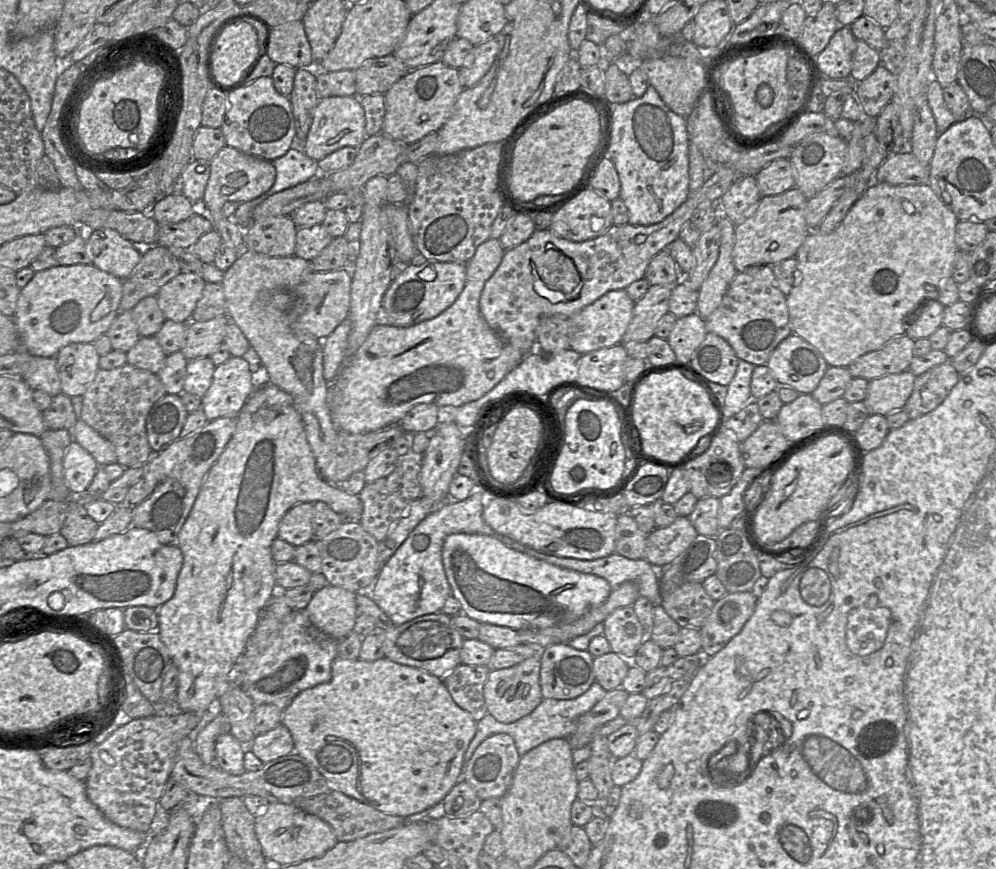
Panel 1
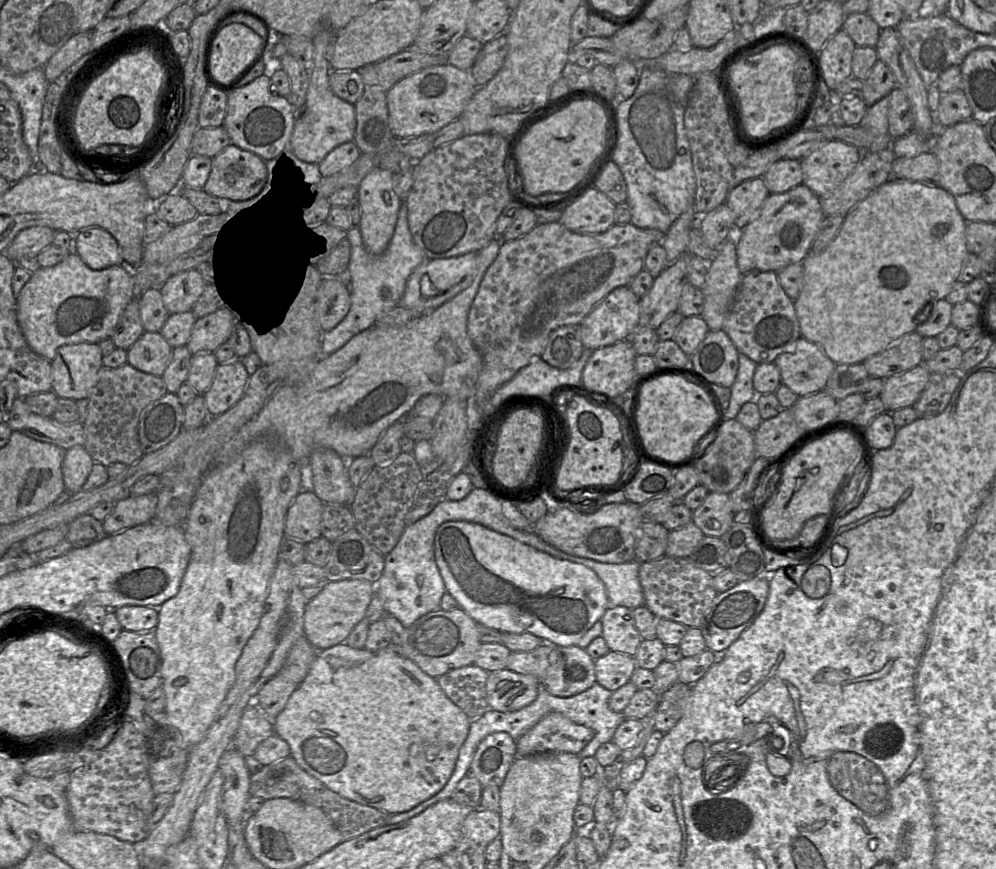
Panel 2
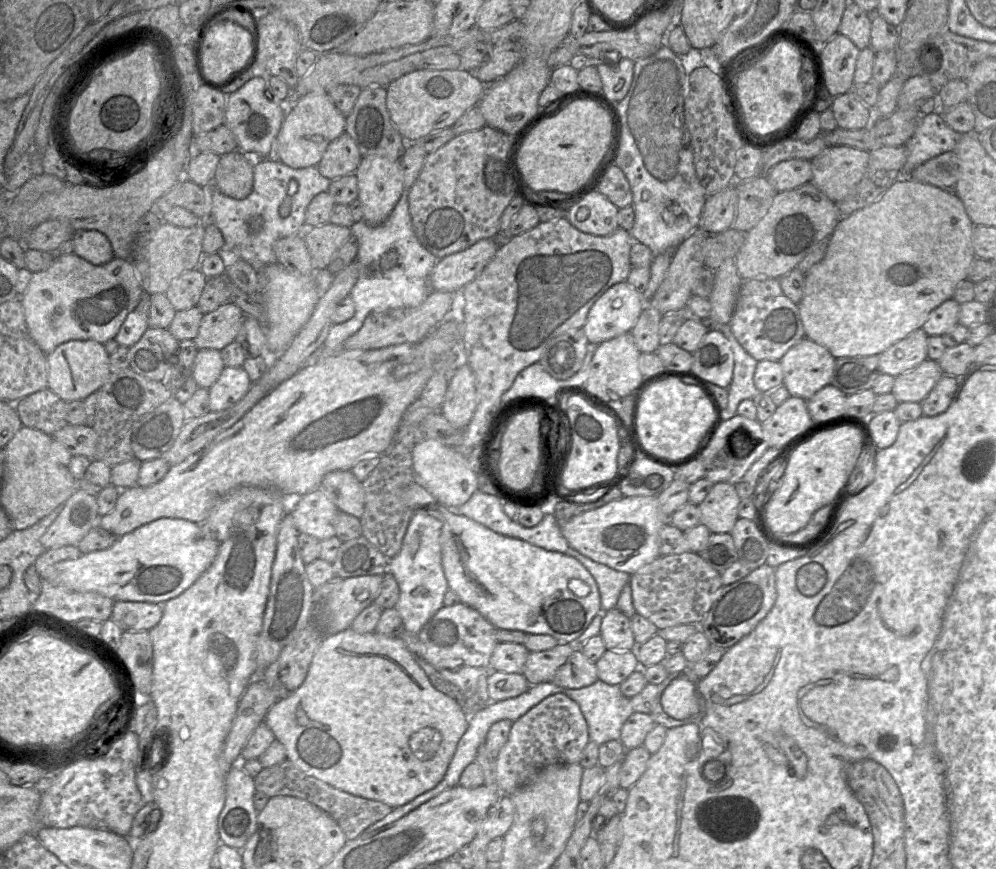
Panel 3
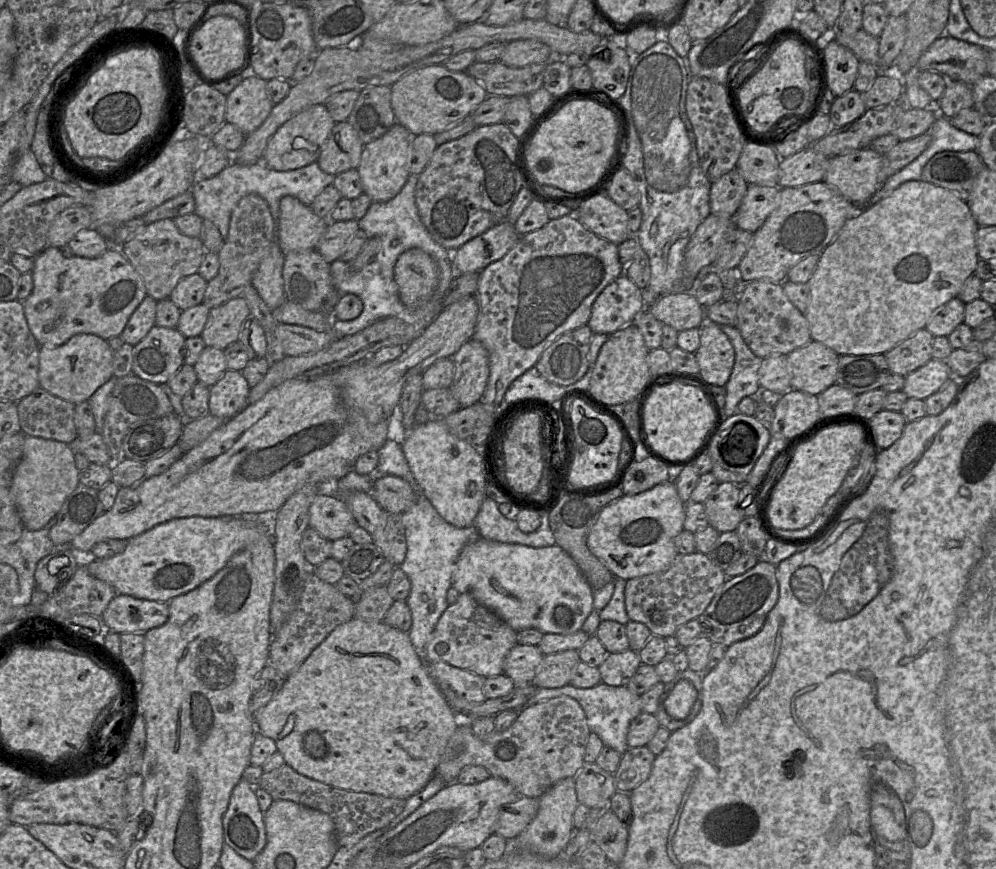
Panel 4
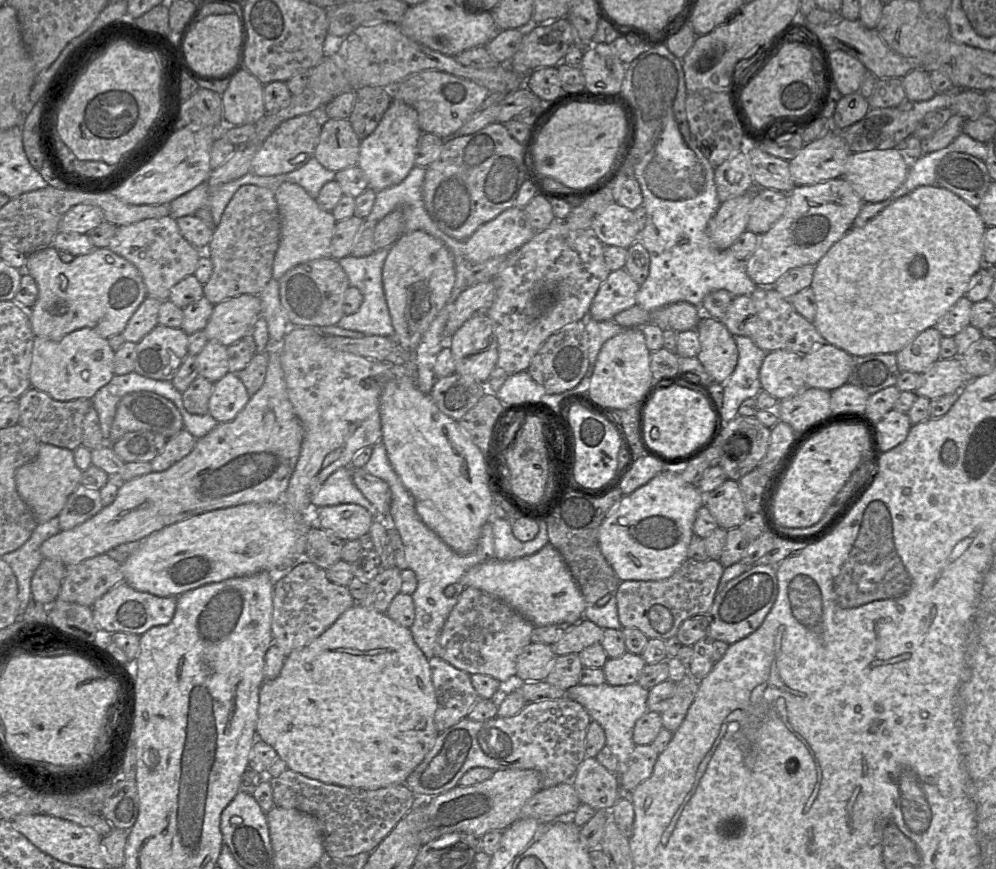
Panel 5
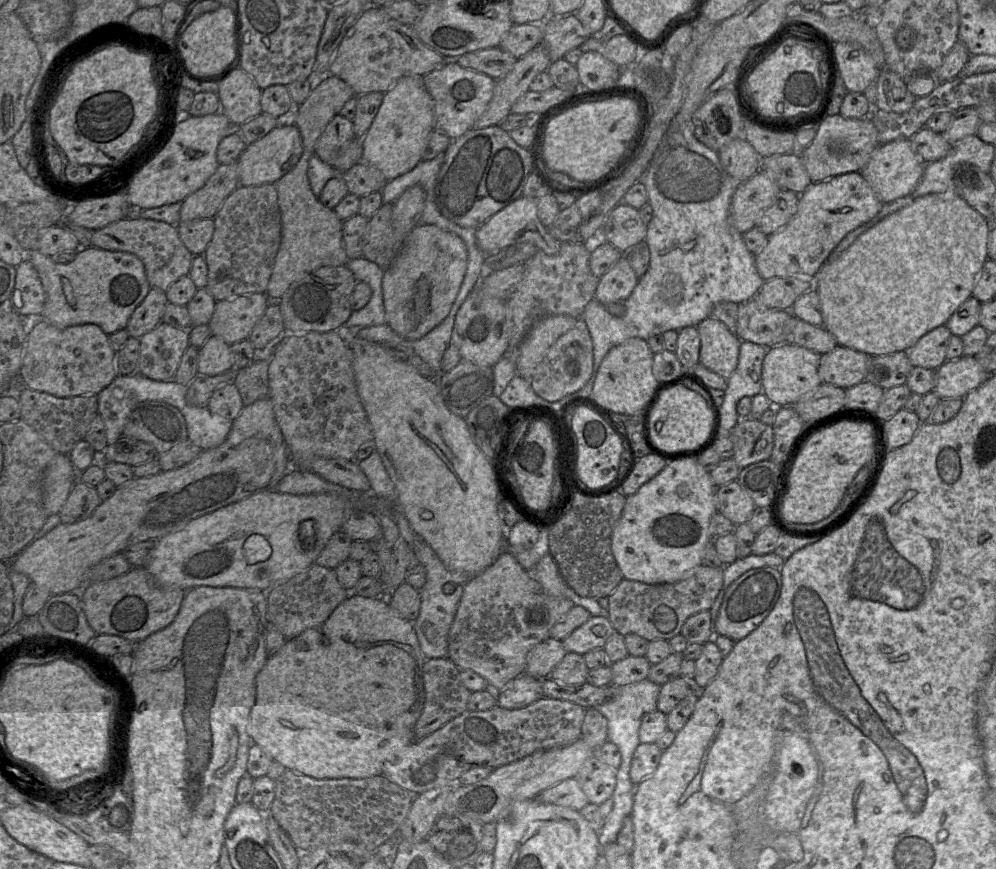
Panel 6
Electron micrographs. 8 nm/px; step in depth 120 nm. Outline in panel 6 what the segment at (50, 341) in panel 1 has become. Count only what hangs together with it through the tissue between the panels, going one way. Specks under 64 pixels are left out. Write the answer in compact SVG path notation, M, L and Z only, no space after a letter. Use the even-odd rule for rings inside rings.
M81 247L69 263L56 263L39 251L26 251L45 291L41 318L57 328L95 324L111 335L125 329L136 307L150 290L142 261L134 254Z

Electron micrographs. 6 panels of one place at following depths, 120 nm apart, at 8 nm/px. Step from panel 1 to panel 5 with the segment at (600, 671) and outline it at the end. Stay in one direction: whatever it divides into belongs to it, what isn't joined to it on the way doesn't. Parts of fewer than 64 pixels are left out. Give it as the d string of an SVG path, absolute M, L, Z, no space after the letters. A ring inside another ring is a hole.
M626 651L619 658L608 658L602 667L605 682L611 686L637 683L646 662L641 655Z

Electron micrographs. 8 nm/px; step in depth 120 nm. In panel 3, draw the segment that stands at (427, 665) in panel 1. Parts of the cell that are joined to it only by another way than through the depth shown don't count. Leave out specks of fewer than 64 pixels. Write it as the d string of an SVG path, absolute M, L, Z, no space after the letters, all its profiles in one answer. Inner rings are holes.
M459 602L443 606L423 626L418 638L424 645L424 658L437 670L460 667L490 668L490 657L498 644L497 628L474 608Z

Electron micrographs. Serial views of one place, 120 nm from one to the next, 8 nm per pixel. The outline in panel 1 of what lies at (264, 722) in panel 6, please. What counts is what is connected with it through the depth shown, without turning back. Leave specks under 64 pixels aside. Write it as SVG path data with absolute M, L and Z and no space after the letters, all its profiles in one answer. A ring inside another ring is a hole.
M337 656L332 662L330 681L300 692L283 710L281 723L291 732L294 740L294 752L306 759L320 772L333 789L379 811L402 817L408 817L428 809L440 808L440 803L445 796L460 781L465 752L475 736L477 728L477 722L472 715L454 702L441 678L422 669L393 662L386 657L376 661L364 661L360 659L347 660Z

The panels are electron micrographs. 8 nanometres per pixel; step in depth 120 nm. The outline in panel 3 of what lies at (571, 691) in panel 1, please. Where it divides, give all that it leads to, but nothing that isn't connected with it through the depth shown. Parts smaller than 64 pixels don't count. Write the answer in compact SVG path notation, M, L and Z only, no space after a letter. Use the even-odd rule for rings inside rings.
M575 649L565 664L556 671L552 683L569 689L587 687L598 680L596 664Z

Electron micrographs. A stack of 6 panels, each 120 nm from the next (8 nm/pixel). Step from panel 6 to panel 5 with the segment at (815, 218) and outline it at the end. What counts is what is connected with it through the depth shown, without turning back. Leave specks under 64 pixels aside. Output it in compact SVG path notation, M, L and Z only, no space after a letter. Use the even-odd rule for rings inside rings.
M844 177L829 179L814 185L795 186L786 194L788 202L783 215L767 232L758 235L758 245L745 261L747 275L757 287L774 288L779 279L789 270L804 265L816 265L830 247L851 229L855 218L865 205L864 200Z

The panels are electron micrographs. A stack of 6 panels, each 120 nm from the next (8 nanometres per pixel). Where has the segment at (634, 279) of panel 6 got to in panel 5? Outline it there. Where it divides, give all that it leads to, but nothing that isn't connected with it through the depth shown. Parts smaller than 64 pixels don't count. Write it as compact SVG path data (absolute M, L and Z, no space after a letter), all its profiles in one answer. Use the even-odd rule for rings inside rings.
M625 268L611 271L596 292L588 317L597 321L613 320L616 314L636 305L639 287Z

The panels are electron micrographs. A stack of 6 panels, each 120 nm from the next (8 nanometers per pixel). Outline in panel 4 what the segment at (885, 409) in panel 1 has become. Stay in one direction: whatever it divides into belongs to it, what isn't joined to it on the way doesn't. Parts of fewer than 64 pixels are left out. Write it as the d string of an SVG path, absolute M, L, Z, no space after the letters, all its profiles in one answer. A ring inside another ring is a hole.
M931 359L905 377L902 391L908 399L926 400L939 391L950 377L950 369L946 361Z

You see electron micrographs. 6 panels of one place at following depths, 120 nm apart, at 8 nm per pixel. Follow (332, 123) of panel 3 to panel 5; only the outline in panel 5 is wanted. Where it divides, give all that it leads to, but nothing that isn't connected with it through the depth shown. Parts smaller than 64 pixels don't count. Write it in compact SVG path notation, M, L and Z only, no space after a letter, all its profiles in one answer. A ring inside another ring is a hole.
M304 114L281 123L257 150L251 162L251 172L258 176L274 176L303 166L314 157L323 120L319 115Z

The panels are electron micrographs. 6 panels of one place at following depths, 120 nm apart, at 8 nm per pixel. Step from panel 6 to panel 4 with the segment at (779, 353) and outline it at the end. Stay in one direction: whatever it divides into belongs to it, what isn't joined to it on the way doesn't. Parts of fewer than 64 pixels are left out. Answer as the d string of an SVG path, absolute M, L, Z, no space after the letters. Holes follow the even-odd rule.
M774 355L763 358L758 370L761 390L785 393L790 388L790 369L787 355Z

